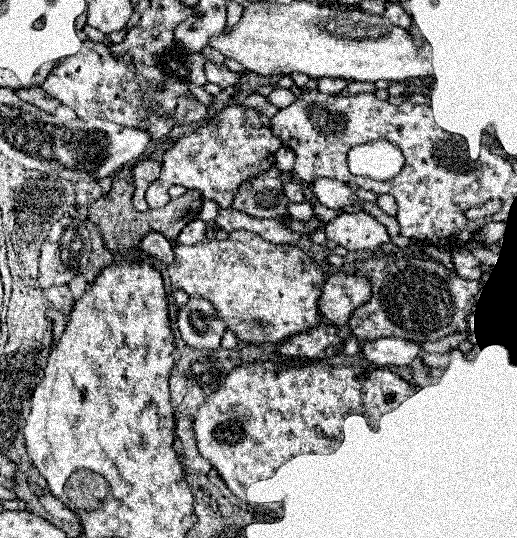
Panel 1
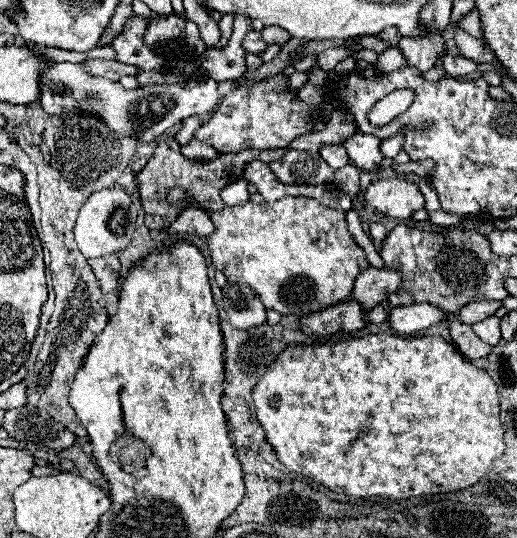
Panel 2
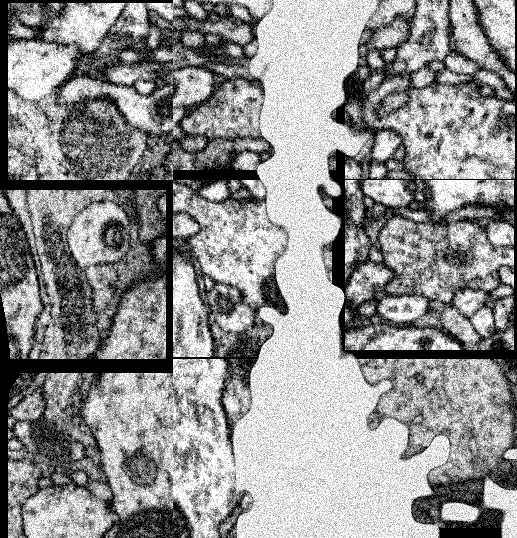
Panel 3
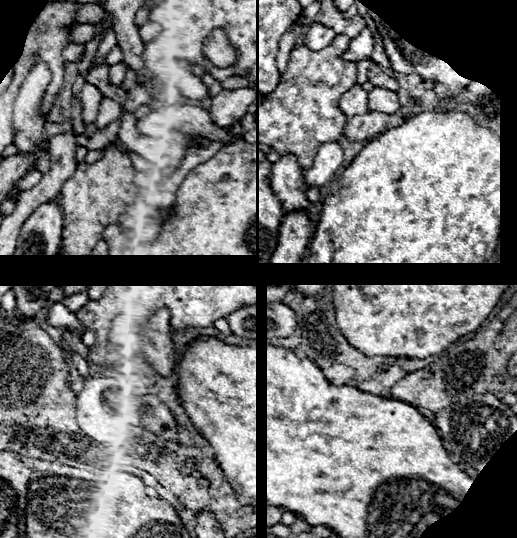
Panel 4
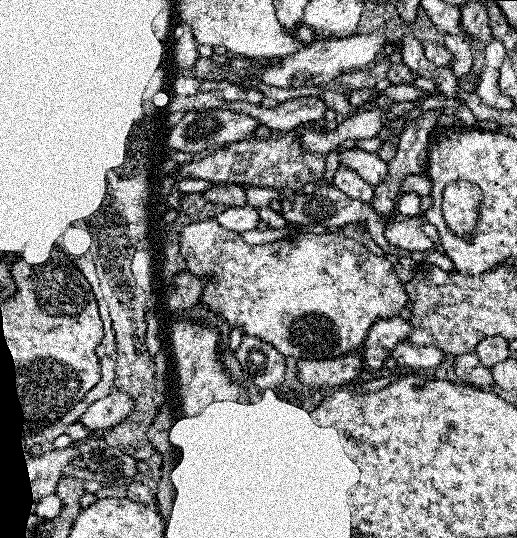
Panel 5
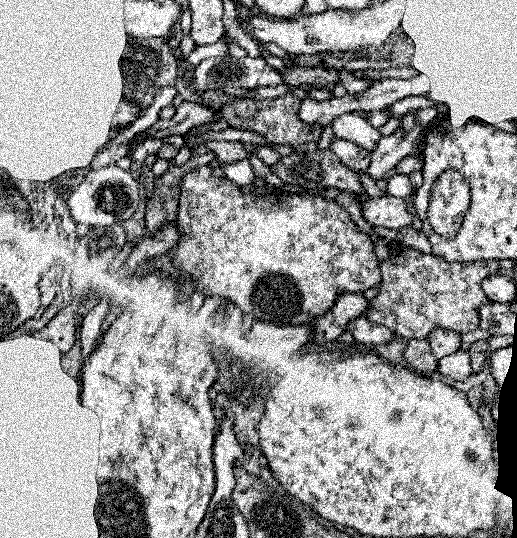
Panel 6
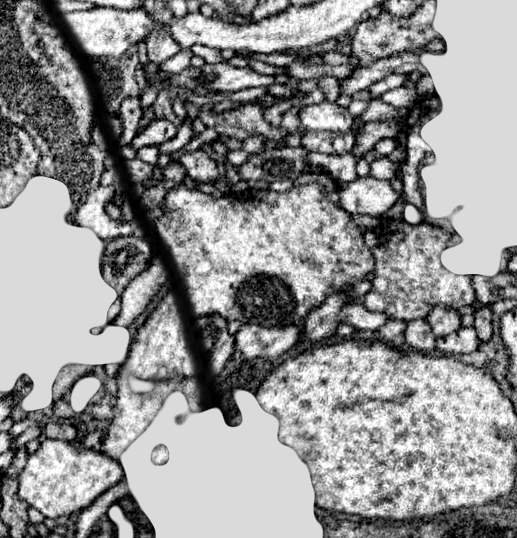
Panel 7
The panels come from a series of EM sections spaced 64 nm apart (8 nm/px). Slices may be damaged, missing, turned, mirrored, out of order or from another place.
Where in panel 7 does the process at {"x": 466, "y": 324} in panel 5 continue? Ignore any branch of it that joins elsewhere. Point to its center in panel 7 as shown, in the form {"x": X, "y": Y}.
{"x": 420, "y": 267}

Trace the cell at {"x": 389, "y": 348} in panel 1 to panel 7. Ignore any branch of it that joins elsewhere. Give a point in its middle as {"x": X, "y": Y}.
{"x": 363, "y": 319}

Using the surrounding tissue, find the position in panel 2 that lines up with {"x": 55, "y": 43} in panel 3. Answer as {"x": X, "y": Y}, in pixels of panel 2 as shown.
{"x": 48, "y": 41}

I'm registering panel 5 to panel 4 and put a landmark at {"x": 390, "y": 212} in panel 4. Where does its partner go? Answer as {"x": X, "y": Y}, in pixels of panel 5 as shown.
{"x": 418, "y": 438}

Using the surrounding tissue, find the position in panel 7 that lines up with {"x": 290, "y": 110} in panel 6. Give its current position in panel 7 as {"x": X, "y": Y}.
{"x": 260, "y": 110}

